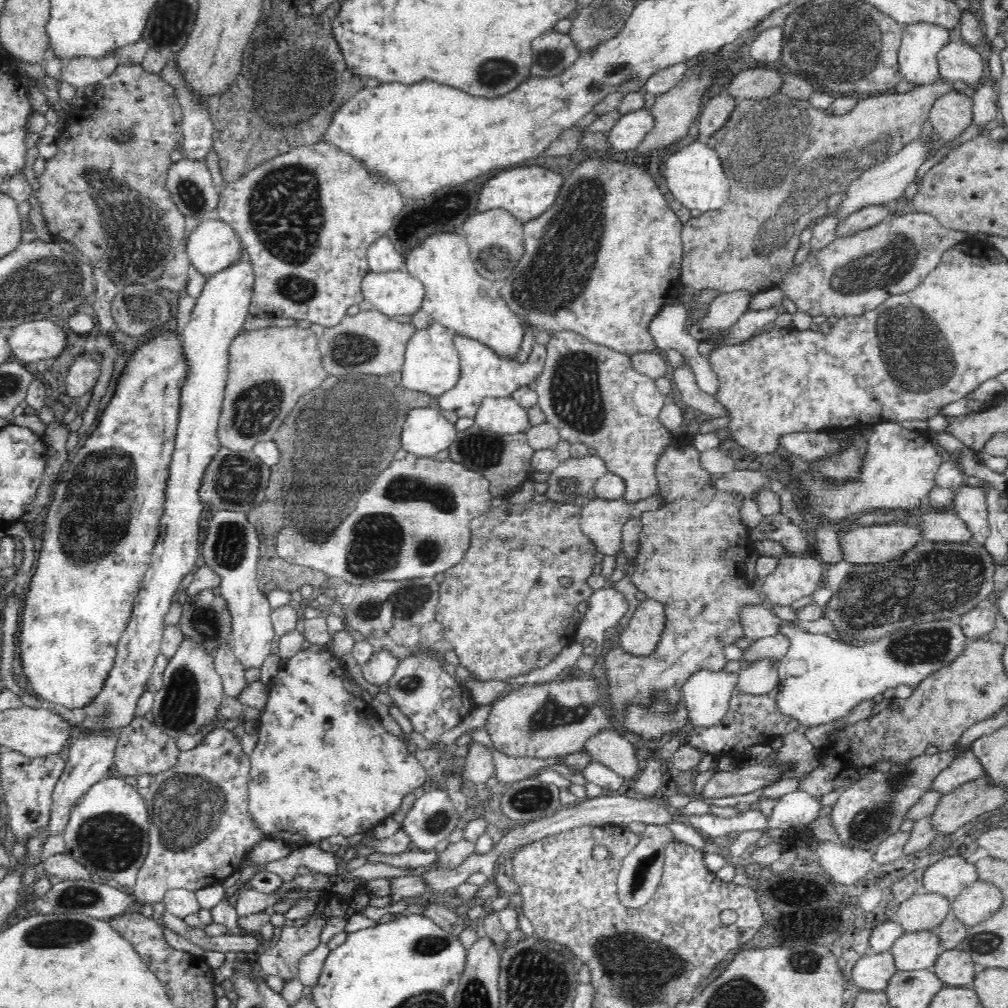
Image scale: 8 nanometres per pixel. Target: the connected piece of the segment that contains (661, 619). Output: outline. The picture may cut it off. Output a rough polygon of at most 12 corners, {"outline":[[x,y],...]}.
{"outline":[[640,602],[619,646],[654,654],[666,625],[663,604]]}

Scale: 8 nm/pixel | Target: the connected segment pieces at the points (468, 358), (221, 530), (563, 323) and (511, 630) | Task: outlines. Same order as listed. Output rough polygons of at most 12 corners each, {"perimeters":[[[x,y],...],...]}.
{"perimeters":[[[454,332],[460,378],[440,408],[475,416],[483,398],[508,396],[542,372],[544,344],[526,360]],[[220,508],[202,555],[221,578],[231,647],[262,666],[275,632],[257,530]],[[602,154],[522,223],[499,295],[626,355],[681,288],[682,222]],[[490,505],[435,620],[473,680],[576,641],[580,508]]]}

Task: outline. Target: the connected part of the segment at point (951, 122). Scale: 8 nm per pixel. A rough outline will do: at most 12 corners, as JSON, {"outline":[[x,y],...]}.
{"outline":[[968,92],[936,98],[928,120],[942,144],[963,134],[971,119]]}

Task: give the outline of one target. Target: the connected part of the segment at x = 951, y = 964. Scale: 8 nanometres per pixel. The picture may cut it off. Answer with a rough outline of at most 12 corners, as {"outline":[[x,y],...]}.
{"outline":[[957,947],[938,953],[931,969],[945,986],[970,986],[977,966]]}

